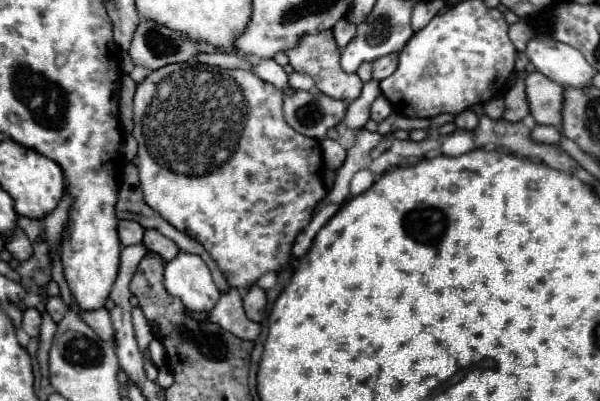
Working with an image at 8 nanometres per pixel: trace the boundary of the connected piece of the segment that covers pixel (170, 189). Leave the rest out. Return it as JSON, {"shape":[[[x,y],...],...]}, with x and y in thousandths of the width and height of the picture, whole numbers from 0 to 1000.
{"shape":[[[282,160],[272,165],[265,175],[255,175],[232,214],[225,229],[225,319],[222,319],[222,344],[232,359],[232,439],[235,439],[235,469],[242,484],[242,504],[265,529],[285,564],[292,564],[295,574],[315,584],[318,594],[325,594],[328,603],[335,603],[342,613],[342,623],[352,633],[352,643],[362,653],[365,673],[372,678],[372,688],[378,693],[382,713],[388,718],[415,718],[428,703],[432,688],[438,688],[438,678],[458,673],[468,678],[478,663],[478,648],[485,643],[485,613],[495,594],[495,584],[505,574],[505,564],[515,559],[522,524],[528,514],[532,499],[542,494],[545,474],[538,464],[538,389],[535,389],[535,364],[528,349],[512,344],[492,324],[485,324],[485,314],[478,314],[478,304],[472,299],[472,229],[462,224],[458,214],[425,195],[418,180],[412,175],[372,175],[365,165],[328,165],[328,160]]]}

